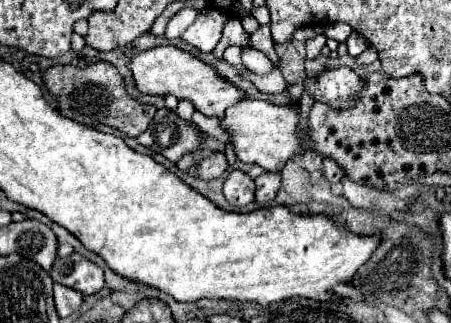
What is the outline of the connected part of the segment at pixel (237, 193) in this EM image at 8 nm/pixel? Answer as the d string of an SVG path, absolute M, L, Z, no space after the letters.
M233 170L223 184L223 196L233 206L245 206L253 202L253 180L239 170Z

